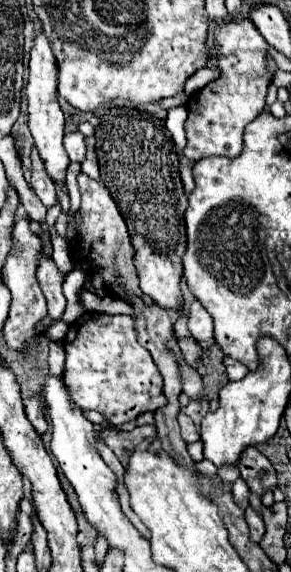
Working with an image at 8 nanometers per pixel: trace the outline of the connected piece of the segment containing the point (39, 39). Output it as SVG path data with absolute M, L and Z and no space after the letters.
M43 31L35 37L35 45L31 49L31 61L29 61L29 81L27 81L27 101L29 101L29 129L35 139L35 147L39 149L39 155L43 159L43 165L49 173L49 177L55 183L65 183L65 169L69 165L69 157L63 147L63 127L65 127L65 117L63 111L57 103L57 75L59 69L55 65L55 55L53 49L45 37Z

